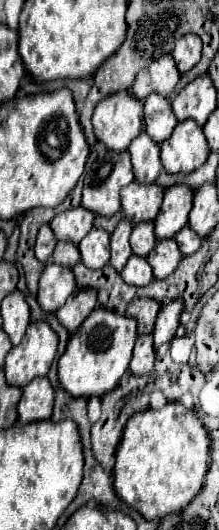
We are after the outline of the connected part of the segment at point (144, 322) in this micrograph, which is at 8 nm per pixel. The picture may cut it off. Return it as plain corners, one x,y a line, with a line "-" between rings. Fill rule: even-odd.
134,299
134,301
128,303
126,315
128,317
134,317
138,321
138,333
144,335
144,333
152,333
158,311
160,311
160,303
158,301

